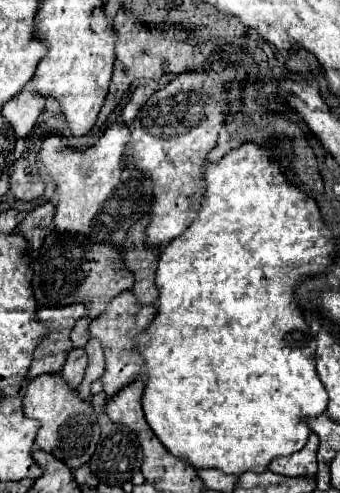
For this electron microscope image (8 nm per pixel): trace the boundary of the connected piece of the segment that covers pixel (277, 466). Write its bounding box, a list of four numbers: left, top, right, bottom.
[269,433,319,477]

